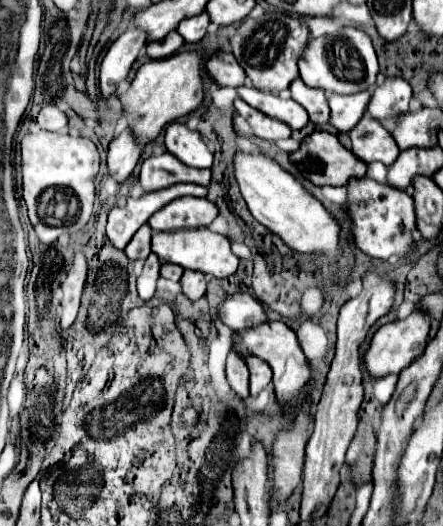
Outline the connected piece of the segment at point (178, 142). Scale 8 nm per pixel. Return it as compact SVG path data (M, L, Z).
M170 123L166 127L166 149L176 155L188 167L206 169L212 167L212 153L200 139L198 131L190 131L182 123Z

